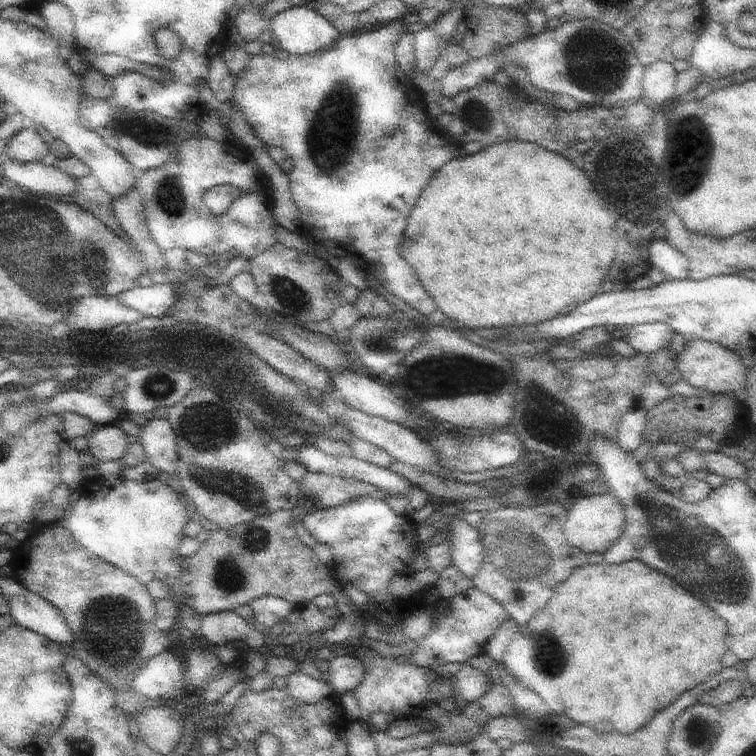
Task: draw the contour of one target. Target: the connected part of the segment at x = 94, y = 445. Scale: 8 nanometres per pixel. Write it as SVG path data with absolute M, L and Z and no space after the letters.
M118 424L97 427L89 436L90 459L93 462L123 460L131 445L130 438Z

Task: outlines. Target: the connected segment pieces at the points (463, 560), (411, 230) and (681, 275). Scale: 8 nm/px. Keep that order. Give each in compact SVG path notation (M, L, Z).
M463 515L453 518L449 543L452 565L472 578L483 566L485 548L481 534L464 519Z
M516 140L502 141L489 145L474 154L462 154L434 173L429 185L422 191L414 210L410 213L405 228L405 237L400 243L400 252L406 262L416 271L426 292L436 302L440 318L457 321L460 326L472 330L492 327L510 329L567 315L577 306L587 303L601 292L603 282L609 276L609 270L616 258L616 243L612 238L616 221L616 216L609 211L607 206L604 206L602 198L594 190L590 178L580 168L576 168L570 158L567 159L536 143Z
M652 239L649 244L649 253L653 266L657 266L664 273L670 274L673 279L690 279L689 258L667 240Z

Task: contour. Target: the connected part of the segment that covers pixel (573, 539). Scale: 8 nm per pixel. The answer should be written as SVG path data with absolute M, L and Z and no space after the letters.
M614 493L592 495L576 499L572 508L567 511L567 518L561 523L566 538L580 550L605 553L624 534L627 520L624 506Z

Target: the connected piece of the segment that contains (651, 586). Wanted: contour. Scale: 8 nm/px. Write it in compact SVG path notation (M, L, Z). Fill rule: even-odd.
M632 559L619 565L609 565L604 561L593 565L586 563L584 566L575 568L574 572L555 588L546 608L542 609L528 624L532 636L523 638L517 632L513 635L512 642L508 645L502 659L504 667L515 676L515 679L533 688L534 692L546 701L553 713L565 714L574 719L578 725L589 726L602 734L615 732L631 735L638 732L642 727L650 724L661 710L676 702L686 691L701 685L725 669L722 657L728 652L726 622L714 610L710 610L704 602L700 602L682 586L678 586L672 578L660 574L658 570L652 570L650 566L646 566L645 562L639 560Z

